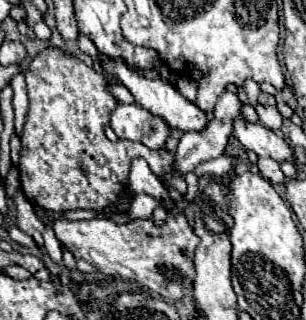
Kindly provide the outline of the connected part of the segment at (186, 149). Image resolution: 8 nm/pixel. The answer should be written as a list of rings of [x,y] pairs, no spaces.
[[[226,91],[216,101],[214,121],[208,121],[202,131],[188,131],[182,135],[176,149],[176,165],[182,175],[194,171],[198,163],[220,157],[224,153],[224,147],[232,133],[232,119],[240,113],[242,105],[244,103],[240,101],[238,93]]]

